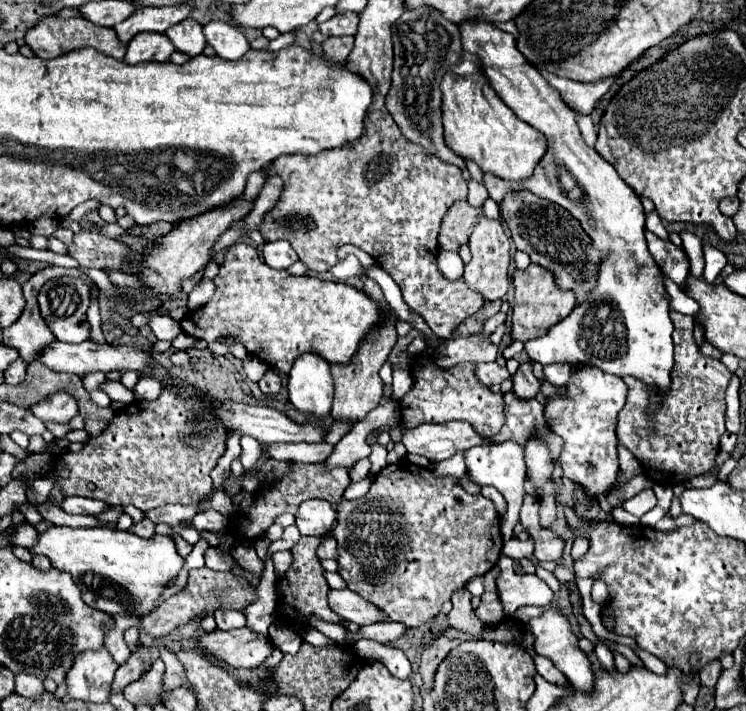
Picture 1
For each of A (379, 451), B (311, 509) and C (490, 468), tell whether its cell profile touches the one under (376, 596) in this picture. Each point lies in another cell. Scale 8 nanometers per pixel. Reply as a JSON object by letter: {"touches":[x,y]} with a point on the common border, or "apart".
{"A":{"touches":[380,469]},"B":{"touches":[335,519]},"C":{"touches":[499,530]}}

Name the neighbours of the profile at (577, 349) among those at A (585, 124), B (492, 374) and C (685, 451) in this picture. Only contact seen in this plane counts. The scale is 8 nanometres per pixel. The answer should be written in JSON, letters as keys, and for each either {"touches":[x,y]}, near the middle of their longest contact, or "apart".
{"A":{"touches":[580,132]},"B":"apart","C":{"touches":[673,348]}}

